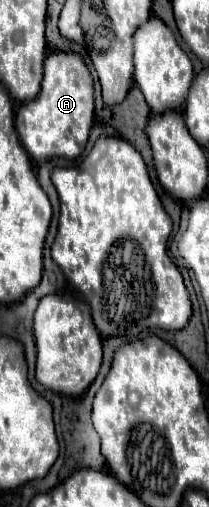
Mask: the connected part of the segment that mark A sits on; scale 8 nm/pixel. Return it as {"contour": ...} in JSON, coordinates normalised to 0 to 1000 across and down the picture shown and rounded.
{"contour":[[[258,103],[211,122],[201,178],[172,197],[77,221],[77,256],[144,316],[306,308],[373,312],[421,280],[450,241],[450,166],[402,118],[354,103]]]}

